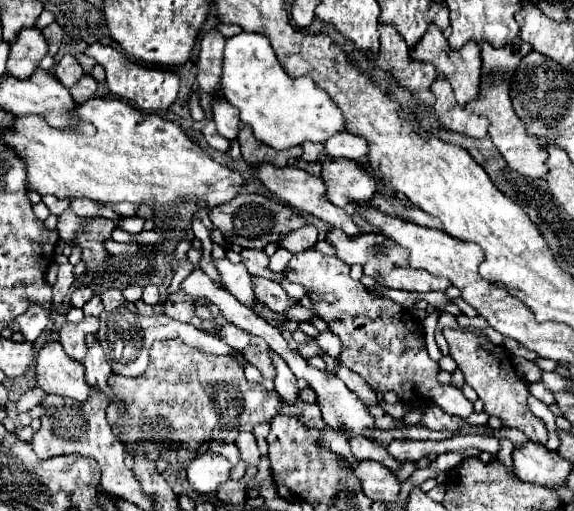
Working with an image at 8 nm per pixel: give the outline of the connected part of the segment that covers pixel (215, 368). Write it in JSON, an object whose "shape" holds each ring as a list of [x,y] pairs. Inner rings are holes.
{"shape":[[[181,339],[155,341],[151,345],[149,367],[141,377],[129,379],[123,375],[111,375],[109,381],[111,389],[115,389],[115,397],[127,405],[127,421],[123,425],[127,425],[131,445],[143,449],[143,453],[155,457],[155,461],[169,453],[181,459],[189,449],[191,461],[197,457],[195,453],[203,443],[215,439],[227,443],[241,431],[253,431],[257,423],[269,423],[275,413],[299,413],[301,417],[307,417],[307,425],[311,423],[325,429],[319,407],[299,399],[297,379],[287,363],[275,351],[269,351],[269,355],[277,369],[275,391],[279,397],[259,383],[249,383],[243,377],[243,367],[231,355],[207,355],[185,345]],[[279,399],[285,405],[291,405],[291,409],[283,409]]]}

